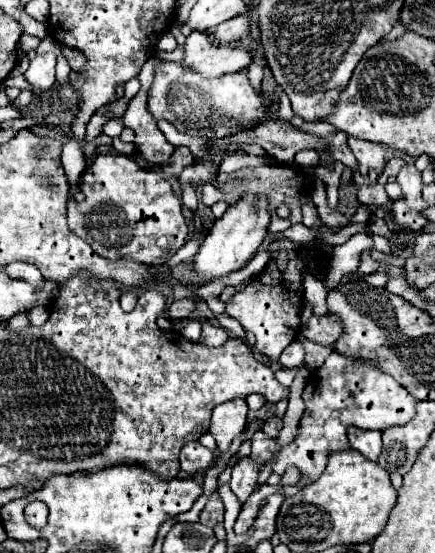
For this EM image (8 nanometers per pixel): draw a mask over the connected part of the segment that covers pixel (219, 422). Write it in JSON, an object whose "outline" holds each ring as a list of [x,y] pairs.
{"outline":[[[231,399],[213,409],[208,431],[215,437],[217,449],[221,453],[227,453],[231,441],[245,431],[247,411],[245,399]]]}

